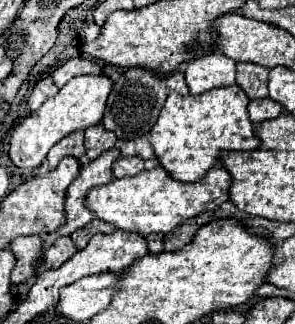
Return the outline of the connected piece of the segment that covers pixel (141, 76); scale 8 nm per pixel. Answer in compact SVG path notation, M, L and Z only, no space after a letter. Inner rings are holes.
M130 68L122 74L120 80L114 82L114 88L112 88L108 102L106 102L106 114L102 118L102 124L106 130L112 130L118 136L118 140L132 140L132 136L144 136L154 126L154 122L164 106L164 100L172 92L188 94L188 86L184 82L182 72L176 70L172 74L160 76L150 70Z

